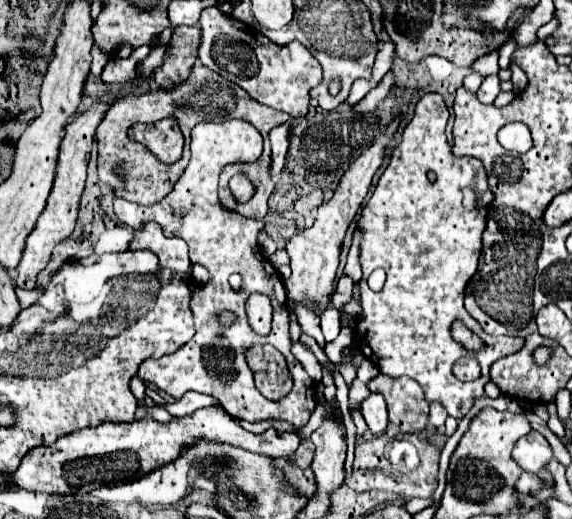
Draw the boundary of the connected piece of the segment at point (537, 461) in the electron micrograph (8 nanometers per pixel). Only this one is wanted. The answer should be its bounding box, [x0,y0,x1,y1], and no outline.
[513,430,553,486]

